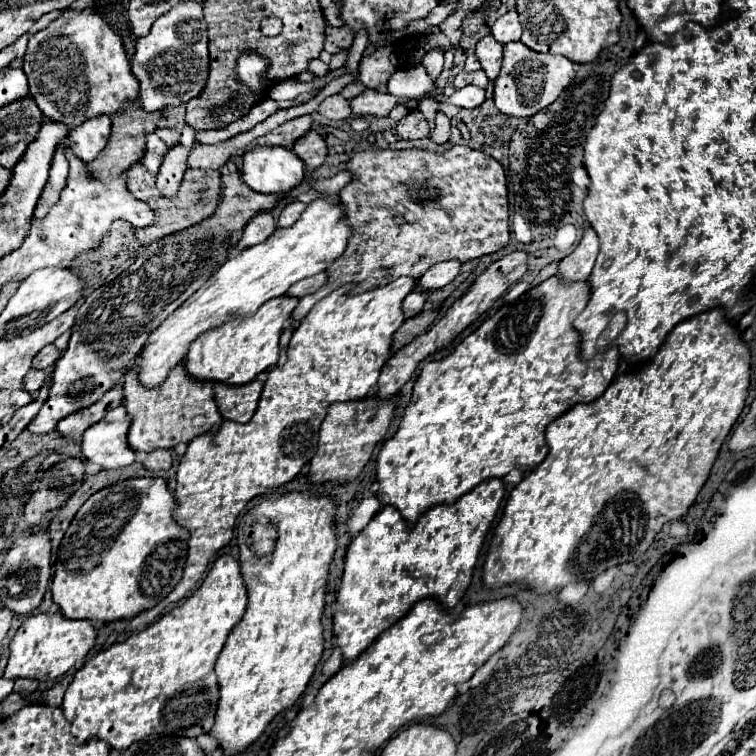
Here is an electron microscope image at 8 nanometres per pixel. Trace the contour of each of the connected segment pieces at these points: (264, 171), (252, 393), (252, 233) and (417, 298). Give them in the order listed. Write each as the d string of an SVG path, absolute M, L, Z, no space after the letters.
M261 146L243 154L241 178L255 192L281 196L305 178L305 164L289 148Z
M253 380L253 382L243 384L243 386L213 382L215 402L217 402L221 416L225 420L247 422L257 408L263 385L261 380Z
M259 212L255 214L255 218L251 218L245 228L243 228L243 234L237 242L237 248L243 250L243 248L249 248L249 246L255 246L259 242L265 242L273 230L275 230L275 220L271 216L271 212Z
M413 290L411 294L407 294L407 298L403 300L403 312L405 312L405 318L411 318L415 314L419 314L423 310L423 304L425 304L425 294L419 292L419 290Z

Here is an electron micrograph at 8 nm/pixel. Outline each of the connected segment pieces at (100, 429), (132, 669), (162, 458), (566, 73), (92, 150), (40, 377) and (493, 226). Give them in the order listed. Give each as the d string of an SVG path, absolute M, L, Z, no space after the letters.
M125 406L111 410L103 420L83 432L83 458L101 466L103 470L115 470L133 464L135 450L127 442L129 416Z
M223 554L215 560L203 584L183 600L181 606L163 614L143 632L129 636L125 642L117 642L107 650L97 652L87 660L73 676L65 698L63 714L71 724L71 734L79 742L87 742L93 736L105 740L111 748L125 750L133 742L143 740L147 734L173 734L173 736L199 736L211 730L217 712L219 684L215 674L215 660L231 632L241 620L247 606L247 590L241 576L239 560L231 554Z
M157 448L157 450L149 452L143 462L145 462L145 468L147 468L147 470L155 470L155 472L167 470L167 468L171 466L171 450L167 450L167 448Z
M509 42L503 52L503 66L495 80L495 106L507 116L533 116L557 100L559 92L573 80L575 64L565 56L539 54L523 42Z
M103 114L83 122L79 128L73 128L67 136L67 144L81 160L91 162L105 148L109 134L111 134L111 120L109 116Z
M29 370L27 372L27 376L25 376L25 390L35 398L37 396L37 390L43 386L43 382L47 380L47 376L49 376L49 370Z
M451 146L445 152L407 148L407 150L367 150L357 152L347 162L347 172L351 174L349 186L341 188L339 196L345 204L345 214L353 228L353 238L349 240L345 252L327 268L329 280L315 294L303 296L293 310L293 318L303 320L309 310L327 294L337 290L347 282L355 282L355 292L365 292L367 288L389 284L399 276L421 278L423 272L435 262L443 260L475 260L483 254L491 254L507 246L509 242L509 206L507 206L507 180L501 164L487 156L485 152Z

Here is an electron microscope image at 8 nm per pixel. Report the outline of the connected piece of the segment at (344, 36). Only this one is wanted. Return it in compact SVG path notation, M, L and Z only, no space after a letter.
M331 24L325 26L325 50L329 54L347 50L351 44L353 44L353 32L349 28L333 28Z

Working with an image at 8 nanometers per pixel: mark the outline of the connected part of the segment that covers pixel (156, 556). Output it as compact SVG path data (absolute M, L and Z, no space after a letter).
M159 476L121 480L89 496L71 520L57 552L51 594L59 604L63 616L103 622L123 620L133 618L141 610L153 608L159 602L161 594L165 598L183 578L187 560L189 532L173 518L175 510L177 498L169 490L167 482Z

